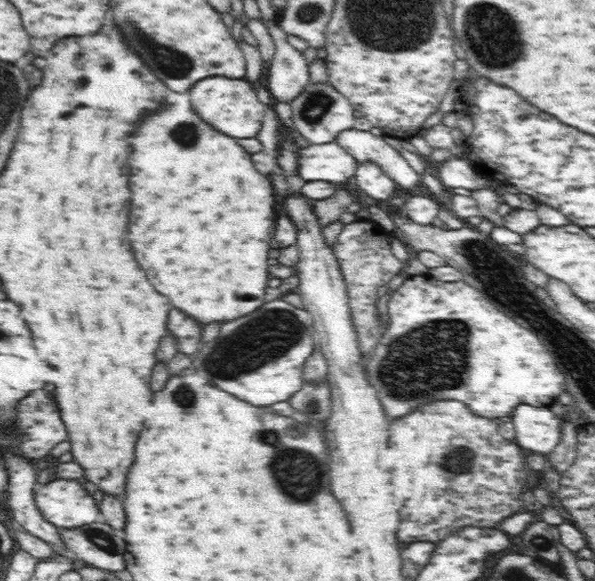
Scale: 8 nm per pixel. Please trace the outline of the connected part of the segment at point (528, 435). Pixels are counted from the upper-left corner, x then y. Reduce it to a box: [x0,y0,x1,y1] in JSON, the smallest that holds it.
[512,404,562,454]

